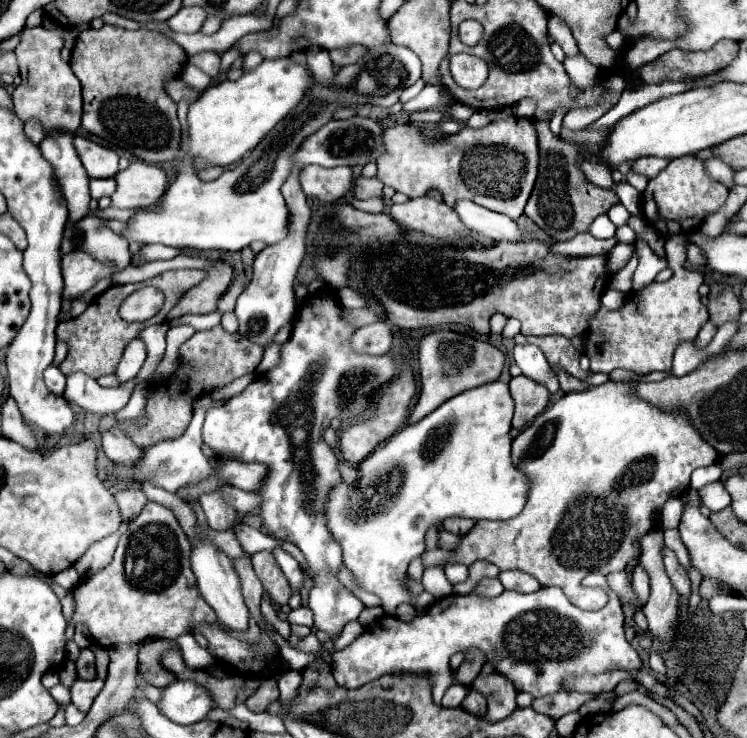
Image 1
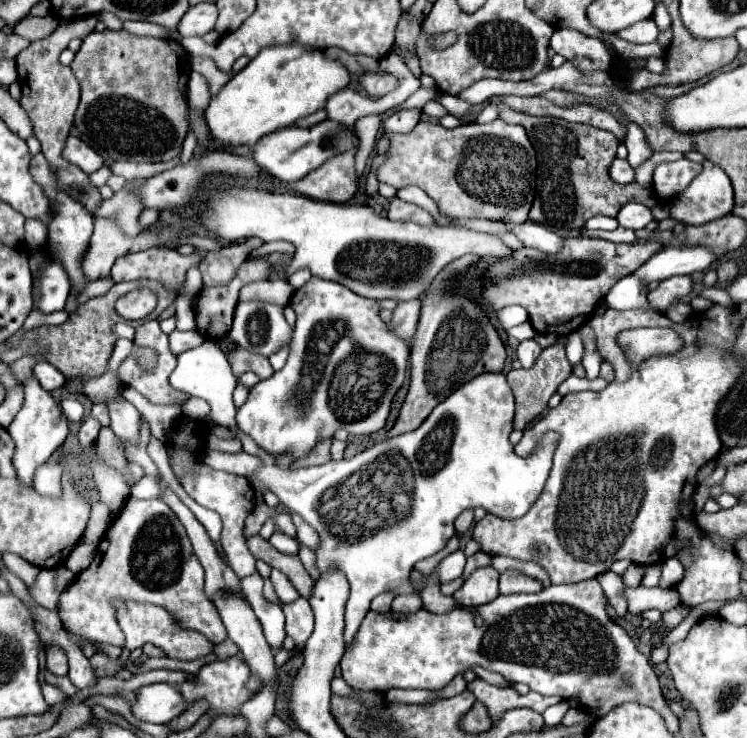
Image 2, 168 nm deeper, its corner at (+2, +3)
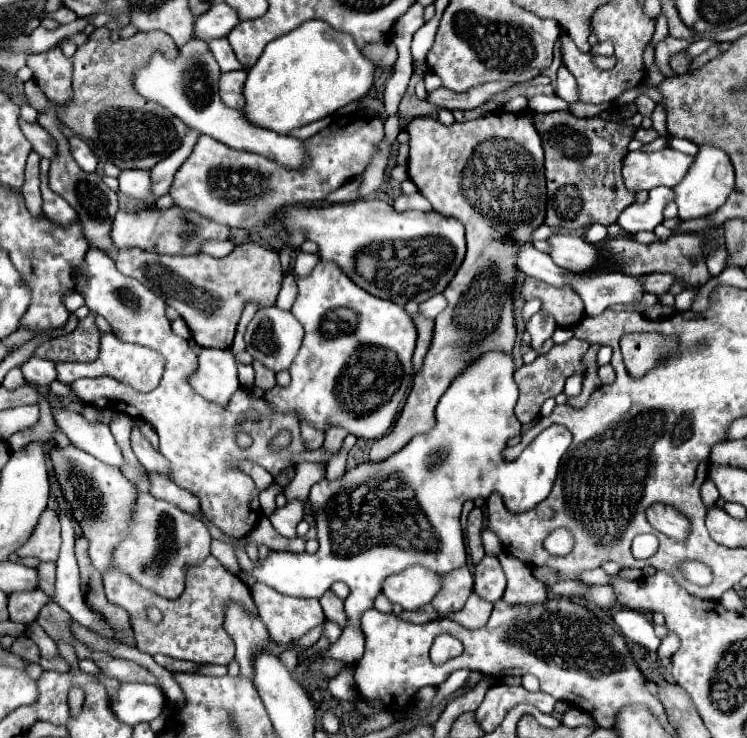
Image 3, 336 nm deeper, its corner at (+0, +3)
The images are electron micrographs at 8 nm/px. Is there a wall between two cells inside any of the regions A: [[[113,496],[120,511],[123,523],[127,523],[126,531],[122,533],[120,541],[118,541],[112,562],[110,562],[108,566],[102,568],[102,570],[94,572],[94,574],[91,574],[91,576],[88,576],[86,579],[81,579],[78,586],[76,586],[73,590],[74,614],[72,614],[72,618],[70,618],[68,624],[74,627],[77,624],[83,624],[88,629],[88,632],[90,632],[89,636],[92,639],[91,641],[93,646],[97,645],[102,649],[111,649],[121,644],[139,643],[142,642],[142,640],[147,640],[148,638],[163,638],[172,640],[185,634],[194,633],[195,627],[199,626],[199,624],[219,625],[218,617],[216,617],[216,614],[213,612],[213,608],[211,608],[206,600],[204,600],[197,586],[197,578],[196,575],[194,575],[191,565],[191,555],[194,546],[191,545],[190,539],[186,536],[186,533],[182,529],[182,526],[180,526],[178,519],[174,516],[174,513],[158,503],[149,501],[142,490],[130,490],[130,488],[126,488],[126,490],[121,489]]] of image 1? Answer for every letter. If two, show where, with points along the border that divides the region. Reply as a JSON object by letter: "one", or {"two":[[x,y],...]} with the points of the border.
{"A":{"two":[[148,500],[143,508],[127,523]]}}

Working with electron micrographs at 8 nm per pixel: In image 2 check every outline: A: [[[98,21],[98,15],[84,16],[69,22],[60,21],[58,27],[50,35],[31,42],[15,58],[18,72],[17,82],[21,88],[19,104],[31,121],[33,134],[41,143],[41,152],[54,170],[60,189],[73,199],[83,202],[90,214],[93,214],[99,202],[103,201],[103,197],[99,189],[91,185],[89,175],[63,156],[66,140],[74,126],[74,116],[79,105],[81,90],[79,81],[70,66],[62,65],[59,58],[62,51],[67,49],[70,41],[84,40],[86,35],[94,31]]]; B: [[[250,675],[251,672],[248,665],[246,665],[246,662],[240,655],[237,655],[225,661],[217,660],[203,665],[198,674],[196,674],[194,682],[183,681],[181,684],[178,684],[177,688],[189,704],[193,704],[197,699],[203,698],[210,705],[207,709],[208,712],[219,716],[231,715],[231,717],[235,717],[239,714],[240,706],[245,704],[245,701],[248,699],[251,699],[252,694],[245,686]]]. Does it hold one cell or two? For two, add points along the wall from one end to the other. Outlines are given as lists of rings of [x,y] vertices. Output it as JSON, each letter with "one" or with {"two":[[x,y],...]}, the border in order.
{"A":"one","B":"one"}

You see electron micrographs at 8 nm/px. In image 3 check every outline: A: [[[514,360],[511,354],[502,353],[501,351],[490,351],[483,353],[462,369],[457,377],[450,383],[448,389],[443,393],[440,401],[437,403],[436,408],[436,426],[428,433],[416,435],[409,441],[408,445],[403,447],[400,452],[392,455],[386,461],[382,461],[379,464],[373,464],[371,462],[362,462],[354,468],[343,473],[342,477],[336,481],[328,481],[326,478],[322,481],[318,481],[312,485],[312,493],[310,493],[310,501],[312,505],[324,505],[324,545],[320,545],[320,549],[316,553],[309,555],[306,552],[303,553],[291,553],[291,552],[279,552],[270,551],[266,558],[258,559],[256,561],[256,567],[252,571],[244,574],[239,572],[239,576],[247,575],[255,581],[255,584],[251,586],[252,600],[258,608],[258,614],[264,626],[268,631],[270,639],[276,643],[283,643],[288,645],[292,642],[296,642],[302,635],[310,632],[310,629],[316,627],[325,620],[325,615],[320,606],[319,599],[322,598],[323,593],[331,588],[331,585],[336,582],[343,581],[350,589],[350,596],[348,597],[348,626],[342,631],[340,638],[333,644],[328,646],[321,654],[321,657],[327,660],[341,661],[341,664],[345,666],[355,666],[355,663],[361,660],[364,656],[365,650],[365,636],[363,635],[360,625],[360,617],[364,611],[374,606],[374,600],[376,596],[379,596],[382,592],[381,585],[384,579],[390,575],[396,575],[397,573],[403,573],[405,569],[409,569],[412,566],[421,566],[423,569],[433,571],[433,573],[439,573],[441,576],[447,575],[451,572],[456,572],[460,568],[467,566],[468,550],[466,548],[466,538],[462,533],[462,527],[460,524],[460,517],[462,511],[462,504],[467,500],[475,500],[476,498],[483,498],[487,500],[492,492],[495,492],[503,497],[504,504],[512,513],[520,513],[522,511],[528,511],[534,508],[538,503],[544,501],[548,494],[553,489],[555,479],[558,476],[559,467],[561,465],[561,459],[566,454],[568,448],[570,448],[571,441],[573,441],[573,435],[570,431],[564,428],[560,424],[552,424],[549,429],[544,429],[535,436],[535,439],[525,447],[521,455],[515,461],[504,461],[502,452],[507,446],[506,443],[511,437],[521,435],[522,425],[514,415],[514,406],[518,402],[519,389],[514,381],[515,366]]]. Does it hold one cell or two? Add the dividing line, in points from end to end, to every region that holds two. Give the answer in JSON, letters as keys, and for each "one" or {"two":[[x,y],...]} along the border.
{"A":{"two":[[255,584],[266,584],[278,592],[290,596],[312,597],[318,600]]}}

